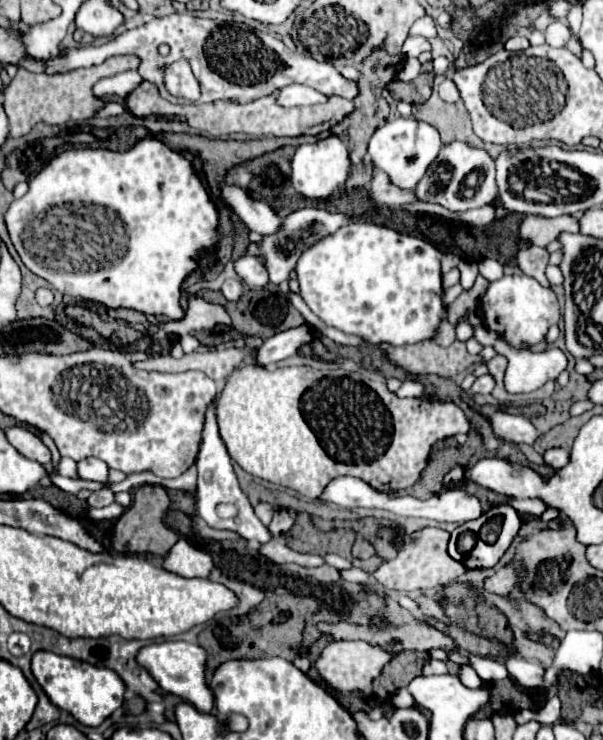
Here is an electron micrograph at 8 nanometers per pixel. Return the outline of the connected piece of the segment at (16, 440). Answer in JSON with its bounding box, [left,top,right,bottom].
[5,427,51,465]

